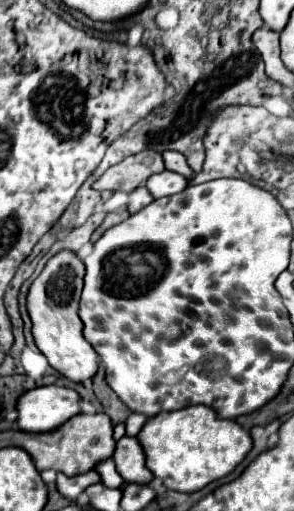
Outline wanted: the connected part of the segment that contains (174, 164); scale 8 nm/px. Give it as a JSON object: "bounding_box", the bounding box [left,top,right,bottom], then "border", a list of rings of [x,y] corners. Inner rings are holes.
{"bounding_box":[163,150,193,178],"border":[[[165,150],[165,152],[163,152],[163,162],[165,162],[165,168],[167,168],[167,170],[179,172],[179,174],[183,174],[185,178],[191,178],[191,176],[193,176],[193,170],[187,166],[183,154],[179,154],[179,152],[175,152],[175,150]]]}

